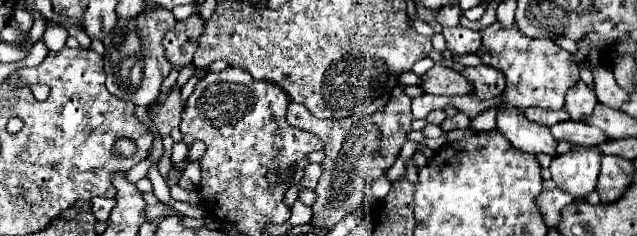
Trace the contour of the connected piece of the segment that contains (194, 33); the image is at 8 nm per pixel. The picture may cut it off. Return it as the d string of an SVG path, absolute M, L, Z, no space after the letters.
M191 17L187 21L179 21L177 27L165 35L163 47L167 51L167 59L171 61L171 65L181 69L187 63L191 63L201 33L203 33L203 19Z

